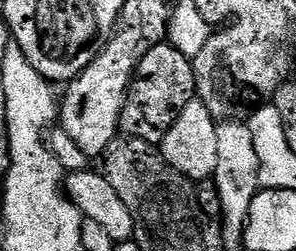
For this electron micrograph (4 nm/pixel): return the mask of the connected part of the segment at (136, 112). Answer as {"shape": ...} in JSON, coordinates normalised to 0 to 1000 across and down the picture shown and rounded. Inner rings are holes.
{"shape":[[[568,163],[544,167],[524,191],[510,191],[510,207],[497,207],[497,223],[483,223],[470,271],[449,295],[449,323],[436,335],[436,378],[422,386],[409,450],[405,530],[439,550],[537,574],[557,554],[564,526],[578,526],[591,478],[605,478],[618,430],[632,430],[632,414],[655,406],[662,390],[666,323],[659,319],[652,235],[622,219],[618,207],[598,203]]]}

